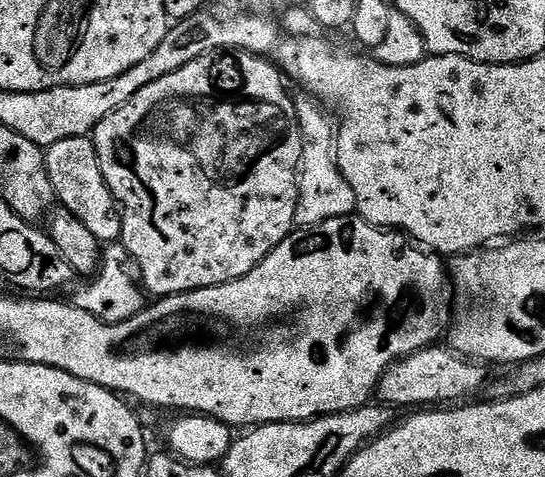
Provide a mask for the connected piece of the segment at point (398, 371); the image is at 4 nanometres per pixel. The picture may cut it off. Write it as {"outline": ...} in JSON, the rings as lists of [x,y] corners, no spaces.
{"outline":[[[433,344],[424,350],[416,350],[410,356],[395,362],[376,388],[375,397],[385,407],[416,406],[412,408],[436,408],[441,404],[456,404],[475,390],[483,391],[490,375],[481,363],[456,353],[447,345]]]}

